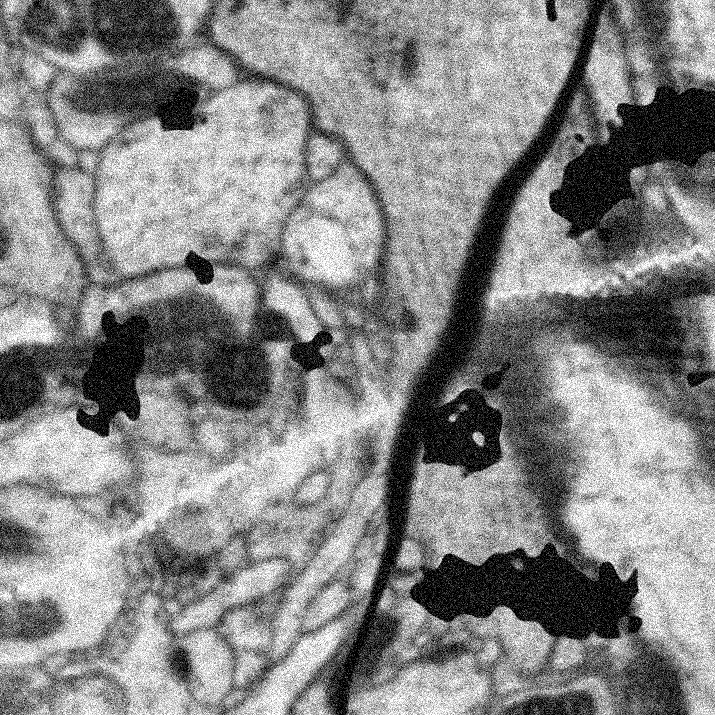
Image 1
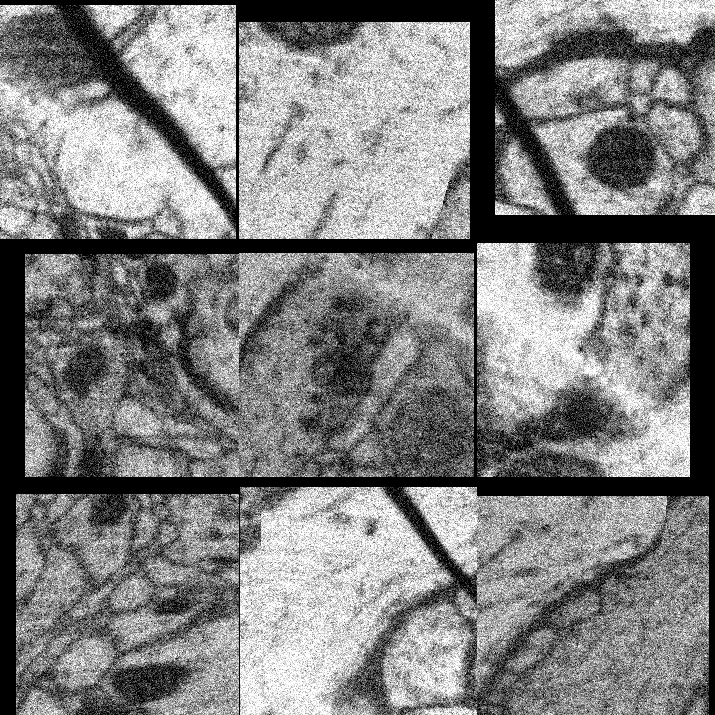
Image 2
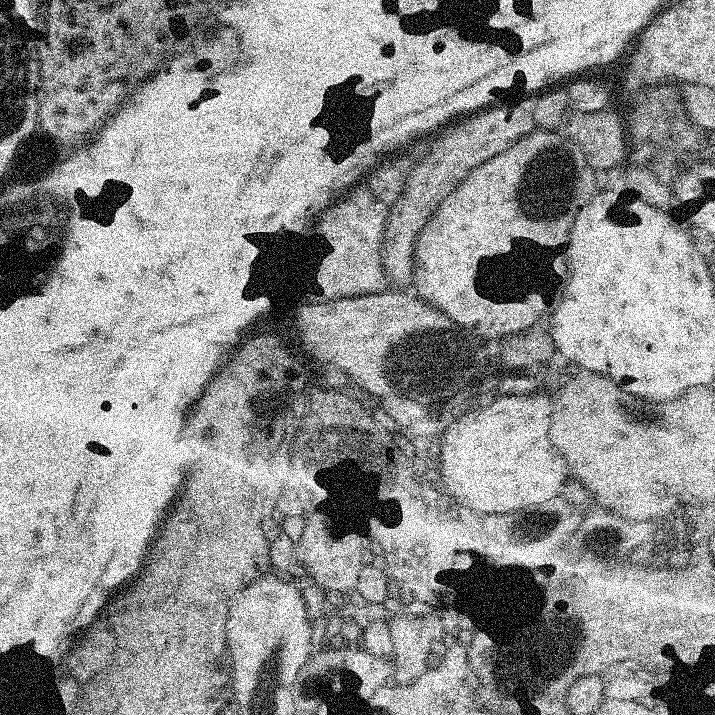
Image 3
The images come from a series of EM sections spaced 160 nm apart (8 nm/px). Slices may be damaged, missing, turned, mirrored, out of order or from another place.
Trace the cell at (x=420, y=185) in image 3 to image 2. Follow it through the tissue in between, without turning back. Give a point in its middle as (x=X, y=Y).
(x=583, y=85)

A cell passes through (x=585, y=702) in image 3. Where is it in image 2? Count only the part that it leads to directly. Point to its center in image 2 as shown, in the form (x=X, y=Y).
(x=130, y=418)

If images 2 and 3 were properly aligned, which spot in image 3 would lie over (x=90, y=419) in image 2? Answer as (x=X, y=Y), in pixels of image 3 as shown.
(x=545, y=692)

